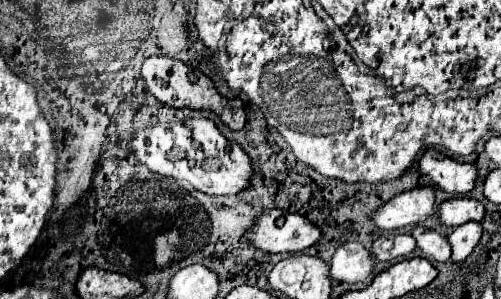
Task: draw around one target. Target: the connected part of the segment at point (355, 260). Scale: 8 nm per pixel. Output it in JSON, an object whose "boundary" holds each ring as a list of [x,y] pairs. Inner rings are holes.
{"boundary":[[[347,242],[341,246],[331,262],[331,278],[341,282],[365,282],[373,272],[373,254],[359,242]]]}

